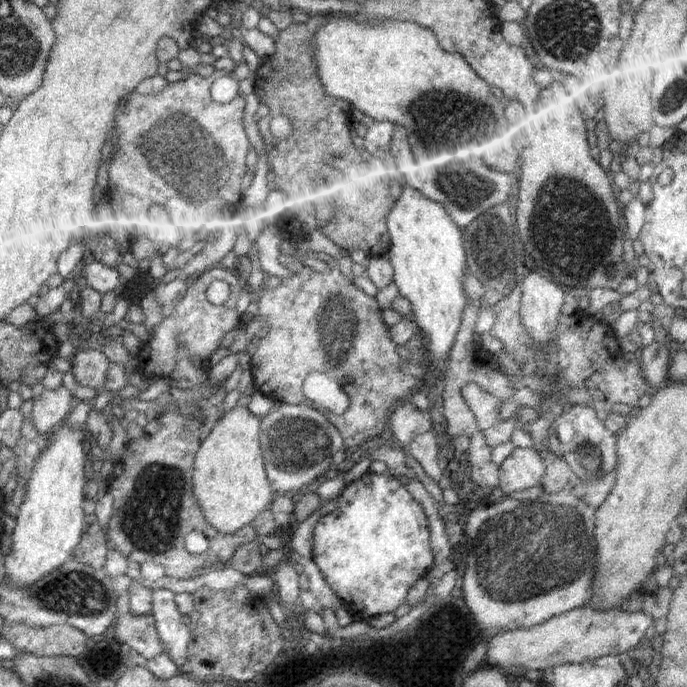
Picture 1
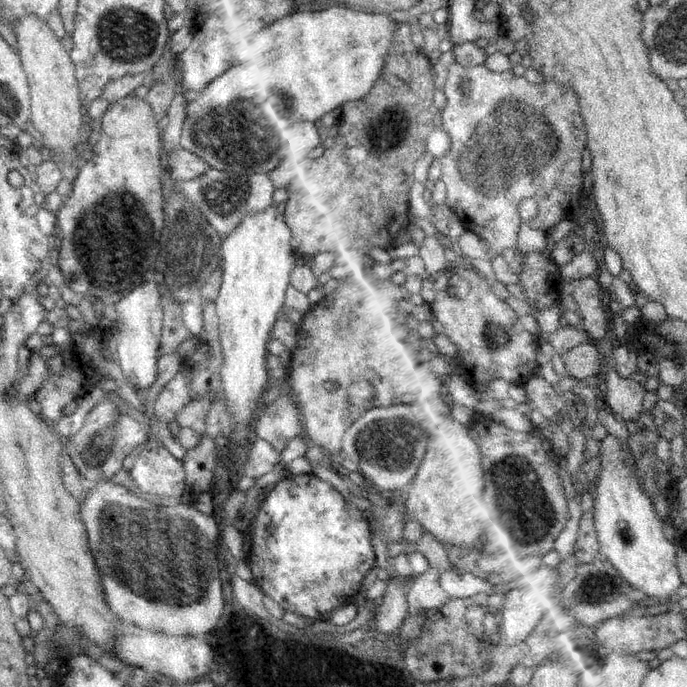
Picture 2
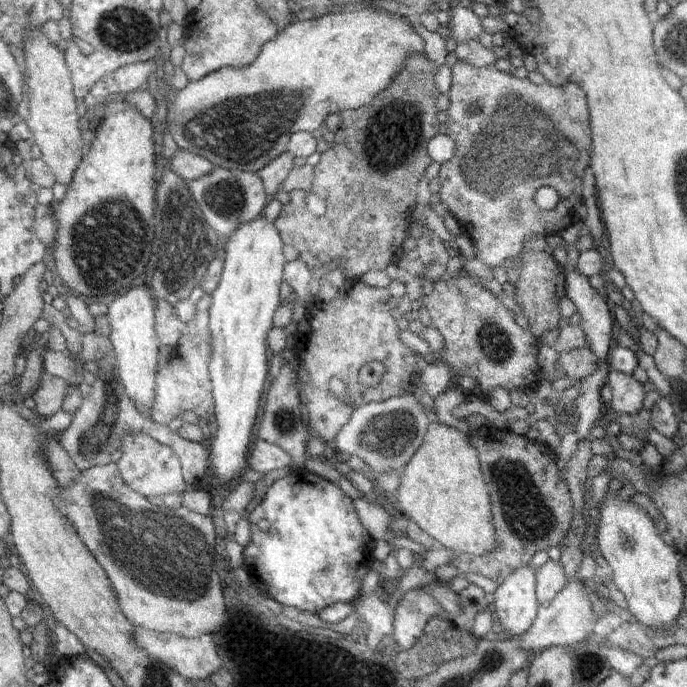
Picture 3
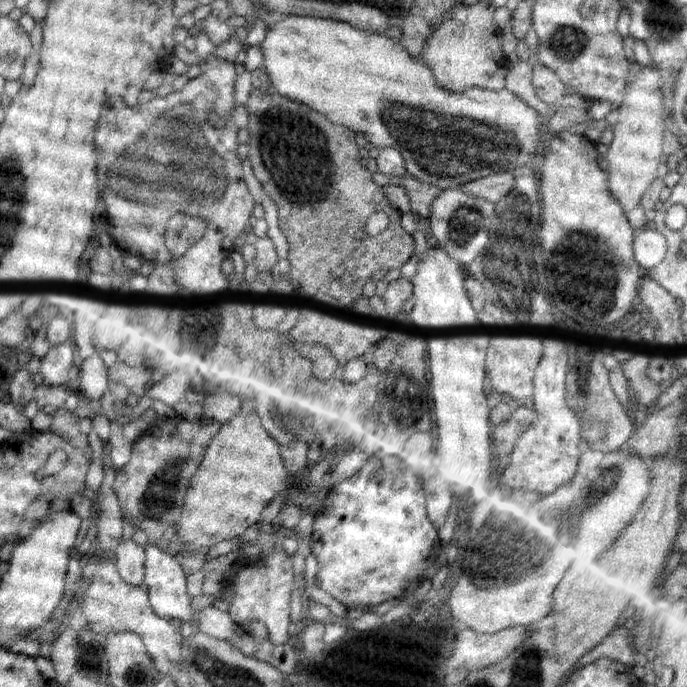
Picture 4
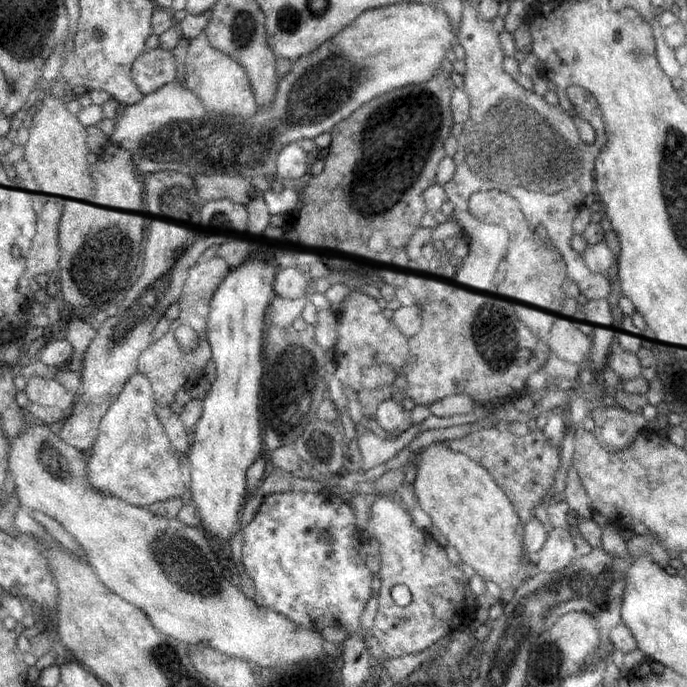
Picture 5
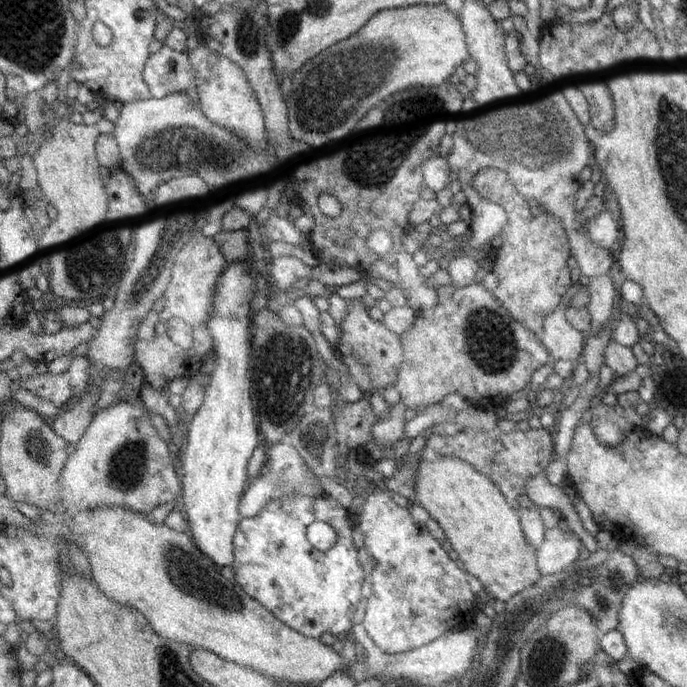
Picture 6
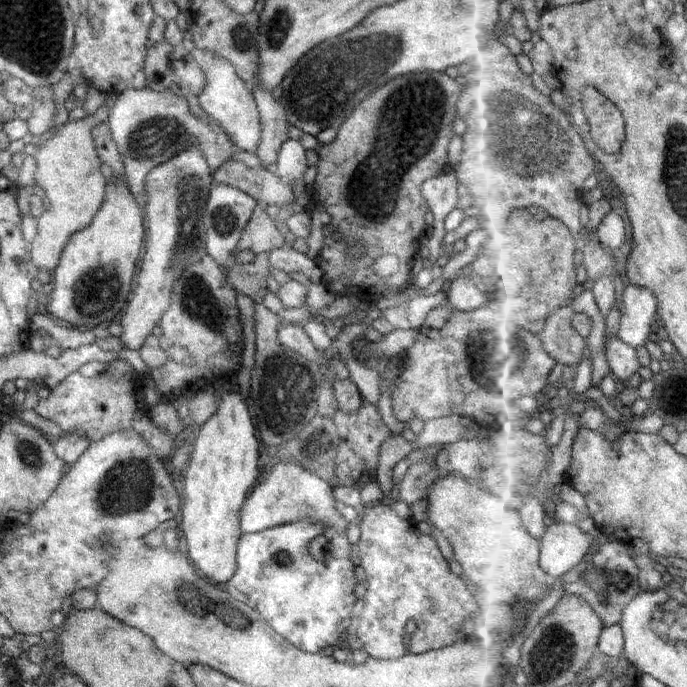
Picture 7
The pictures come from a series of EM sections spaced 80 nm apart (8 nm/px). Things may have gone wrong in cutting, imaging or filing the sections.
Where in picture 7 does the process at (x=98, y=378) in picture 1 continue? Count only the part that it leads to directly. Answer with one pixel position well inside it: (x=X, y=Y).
(x=559, y=338)

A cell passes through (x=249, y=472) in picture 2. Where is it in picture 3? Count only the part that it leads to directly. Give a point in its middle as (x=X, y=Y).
(x=265, y=457)

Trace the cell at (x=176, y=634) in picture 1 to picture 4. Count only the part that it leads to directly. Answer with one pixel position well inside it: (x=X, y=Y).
(x=165, y=580)

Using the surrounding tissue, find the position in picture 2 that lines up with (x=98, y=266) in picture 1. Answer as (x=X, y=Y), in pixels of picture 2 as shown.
(x=580, y=260)

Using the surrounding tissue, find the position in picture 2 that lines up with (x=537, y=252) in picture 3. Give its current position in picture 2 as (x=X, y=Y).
(x=534, y=247)

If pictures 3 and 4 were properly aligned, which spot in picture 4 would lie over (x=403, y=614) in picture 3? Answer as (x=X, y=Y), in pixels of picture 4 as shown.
(x=278, y=602)

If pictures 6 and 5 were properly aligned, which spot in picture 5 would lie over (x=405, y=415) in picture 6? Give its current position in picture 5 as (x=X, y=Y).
(x=410, y=415)

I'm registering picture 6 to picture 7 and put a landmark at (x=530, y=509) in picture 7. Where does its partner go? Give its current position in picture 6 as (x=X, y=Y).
(x=529, y=508)

